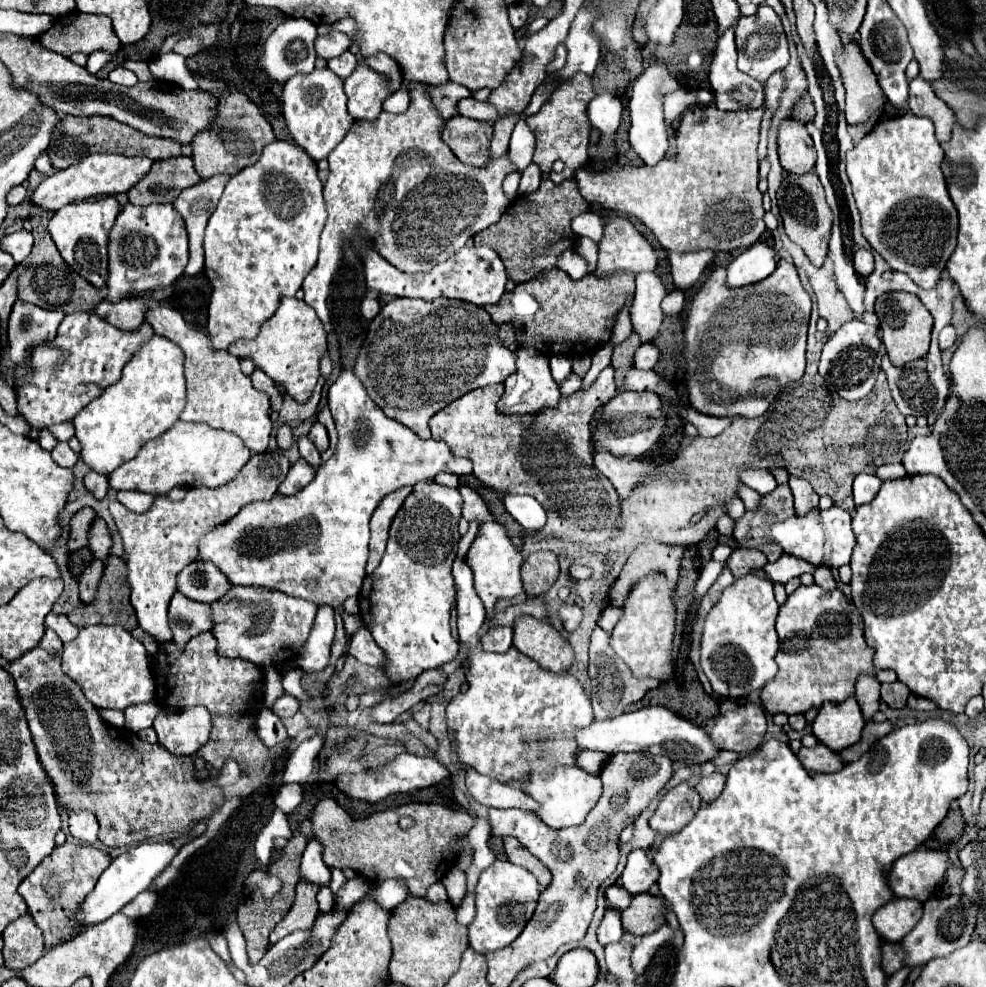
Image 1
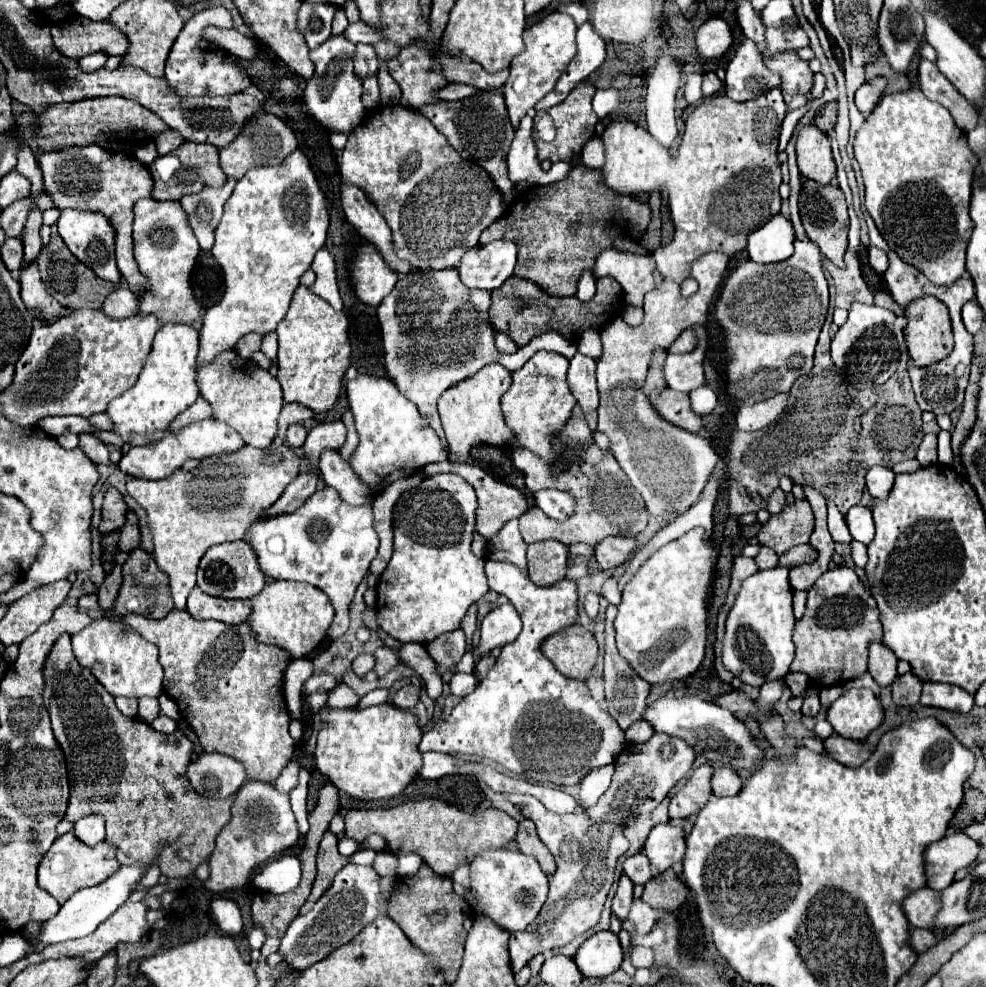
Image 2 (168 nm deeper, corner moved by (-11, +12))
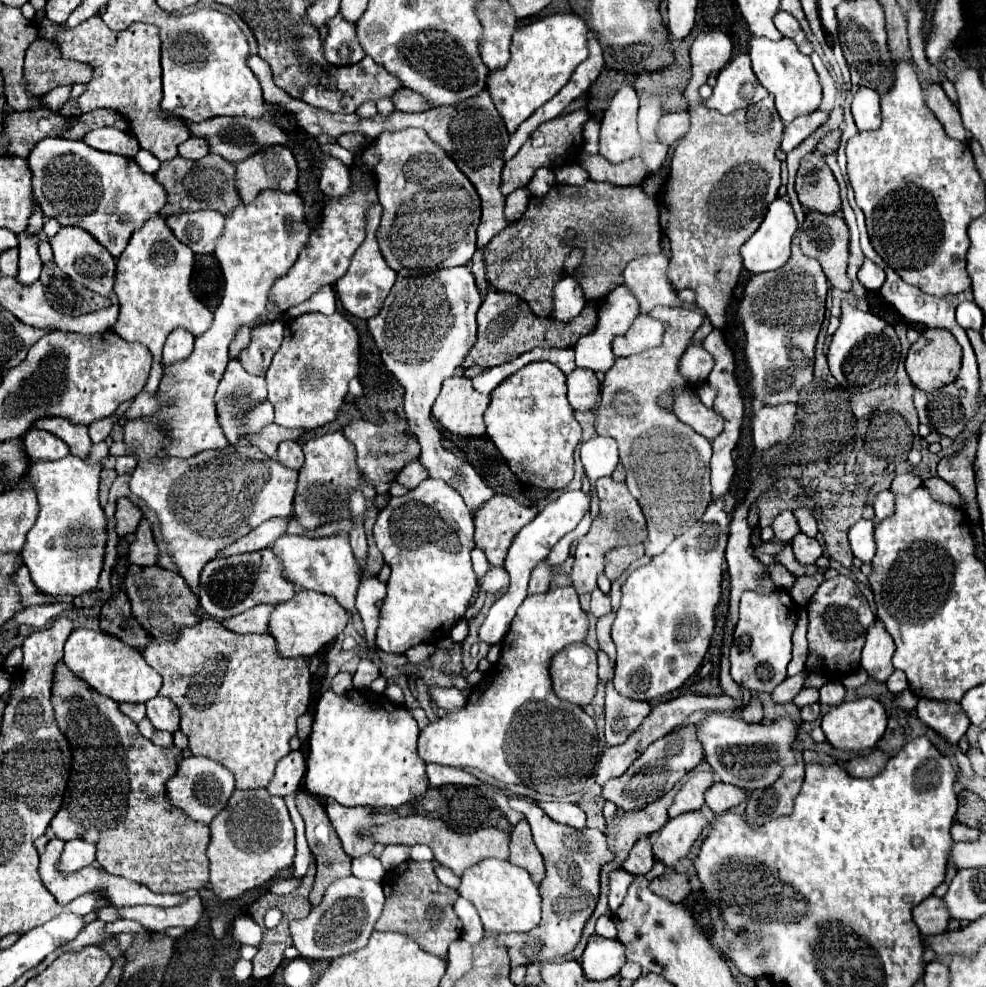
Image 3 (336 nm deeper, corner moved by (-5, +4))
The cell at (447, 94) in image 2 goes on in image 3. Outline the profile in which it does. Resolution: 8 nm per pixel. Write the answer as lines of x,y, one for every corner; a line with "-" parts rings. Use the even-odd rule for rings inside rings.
408,88
398,90
392,96
392,102
394,102
396,110
402,110
402,112
422,112
422,110
428,110
432,106
422,94
408,90

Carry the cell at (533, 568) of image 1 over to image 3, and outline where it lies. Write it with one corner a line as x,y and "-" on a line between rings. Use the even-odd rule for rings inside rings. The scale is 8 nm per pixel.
540,560
532,574
530,574
530,584
528,584
528,594
542,594
542,592
548,592
550,588
550,582
552,582
552,566
548,564
548,560

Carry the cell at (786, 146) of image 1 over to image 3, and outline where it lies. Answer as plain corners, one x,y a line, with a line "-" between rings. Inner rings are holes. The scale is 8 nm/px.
810,152
800,162
796,174
796,192
808,210
834,214
840,210
838,182
820,154

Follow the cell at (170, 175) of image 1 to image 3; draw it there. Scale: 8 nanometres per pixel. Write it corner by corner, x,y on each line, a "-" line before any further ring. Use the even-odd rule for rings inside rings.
206,154
200,160
184,160
180,156
166,160
160,164
158,172
154,178
164,186
168,200
166,206
160,210
164,218
178,214
178,212
190,212
190,210
204,210
204,208
214,208
220,210
222,214
230,212
234,204
240,202
238,192
234,188
234,164
226,162
218,154

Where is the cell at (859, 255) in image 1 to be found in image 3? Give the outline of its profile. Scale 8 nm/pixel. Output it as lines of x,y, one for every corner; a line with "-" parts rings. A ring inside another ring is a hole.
866,258
860,272
858,272
858,280
862,282
864,288
878,290
884,284
884,270
880,266
876,266
872,260

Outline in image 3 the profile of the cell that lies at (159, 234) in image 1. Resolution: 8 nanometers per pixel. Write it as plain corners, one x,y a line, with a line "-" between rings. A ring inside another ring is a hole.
160,214
150,216
142,228
138,228
126,250
116,262
114,292
120,302
120,318
114,324
114,332
130,342
144,344
158,362
166,336
174,328
184,328
194,336
206,332
212,324
212,312
194,298
190,290
190,276
194,266
194,252
182,244

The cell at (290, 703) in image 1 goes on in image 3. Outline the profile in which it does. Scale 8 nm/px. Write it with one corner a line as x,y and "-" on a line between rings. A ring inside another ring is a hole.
338,672
330,684
330,688
336,692
336,694
344,694
348,690
352,690
352,674
350,672

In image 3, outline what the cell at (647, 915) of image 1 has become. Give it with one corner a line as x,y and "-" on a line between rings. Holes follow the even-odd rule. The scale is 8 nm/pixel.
666,870
660,878
650,882
650,890
656,896
662,896
662,898
678,904
690,894
690,884
688,884
686,874
678,874
674,870

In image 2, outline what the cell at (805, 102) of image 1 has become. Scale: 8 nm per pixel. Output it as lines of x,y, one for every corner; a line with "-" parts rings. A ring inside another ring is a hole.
830,102
830,104
826,104
826,106
820,110
820,114
816,116
814,124
816,124
824,134
828,134
828,132
836,126
836,116
838,116
838,106
836,106
836,102

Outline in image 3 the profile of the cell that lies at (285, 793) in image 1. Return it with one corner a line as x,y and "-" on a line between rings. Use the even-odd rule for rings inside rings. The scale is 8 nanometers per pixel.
290,752
288,756
284,756
278,762
274,780
268,784
266,790
276,796
286,796
286,794
298,792
302,778
304,778
304,770
306,770
304,756
300,752

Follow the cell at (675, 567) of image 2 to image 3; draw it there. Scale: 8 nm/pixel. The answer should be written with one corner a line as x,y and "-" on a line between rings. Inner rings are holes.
710,504
704,516
678,536
662,554
646,566
634,570
622,586
620,608
612,624
612,640
618,650
614,686
632,700
654,700
680,688
702,664
714,632
714,608
720,600
720,582
724,566
724,548
728,540
728,514
722,504

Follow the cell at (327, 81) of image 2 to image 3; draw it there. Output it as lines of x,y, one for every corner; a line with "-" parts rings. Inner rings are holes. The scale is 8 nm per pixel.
340,14
328,24
324,56
332,66
350,66
366,56
356,40
356,26
346,22

